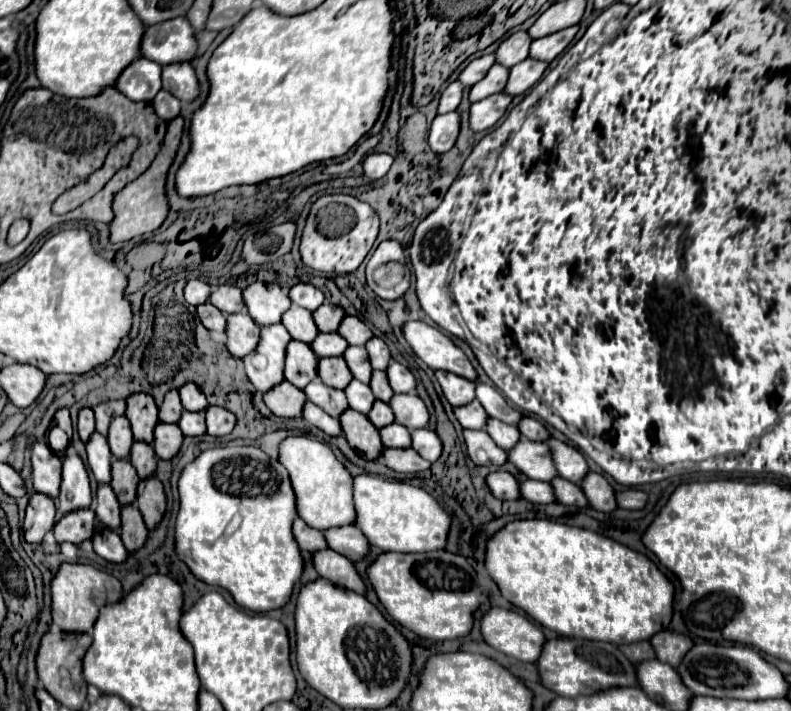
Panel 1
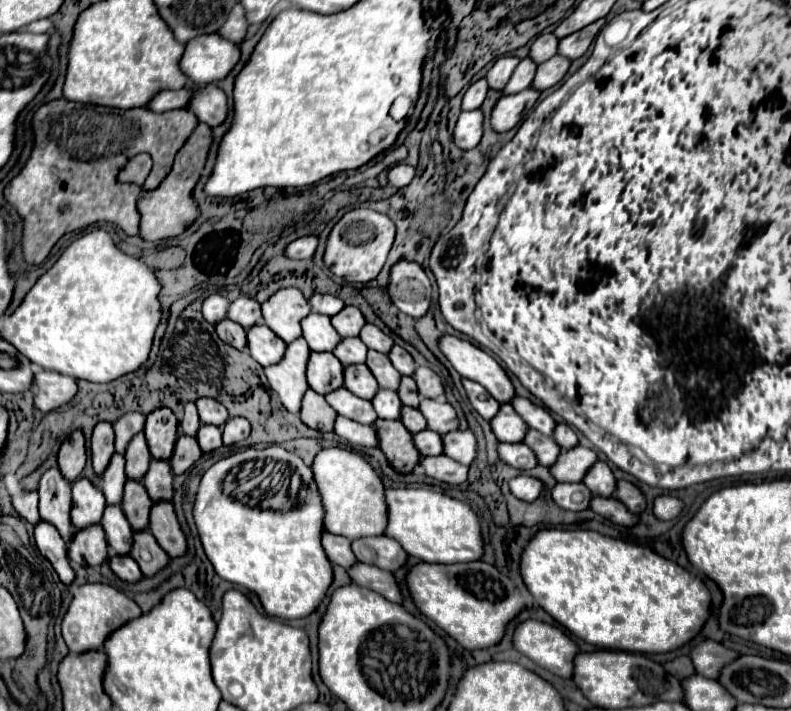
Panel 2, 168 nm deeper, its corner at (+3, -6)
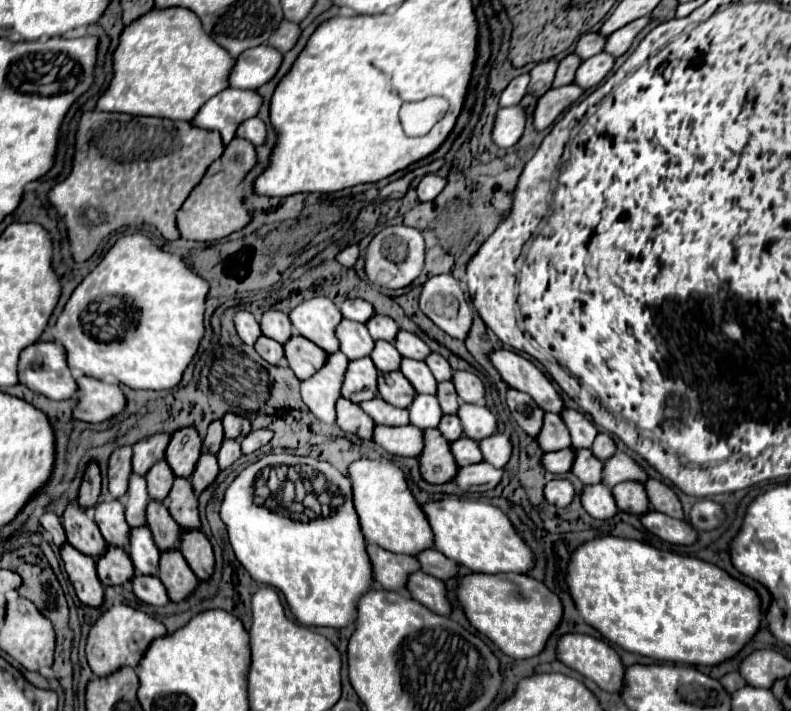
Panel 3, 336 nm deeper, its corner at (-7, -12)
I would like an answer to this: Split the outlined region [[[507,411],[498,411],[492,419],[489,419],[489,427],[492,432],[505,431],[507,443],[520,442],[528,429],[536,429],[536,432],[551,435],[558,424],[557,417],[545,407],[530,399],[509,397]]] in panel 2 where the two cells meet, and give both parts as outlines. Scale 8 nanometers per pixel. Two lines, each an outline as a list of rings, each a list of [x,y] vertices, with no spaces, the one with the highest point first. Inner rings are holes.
[[[514,395],[509,397],[508,403],[512,405],[515,413],[524,421],[528,429],[536,429],[538,433],[551,435],[558,424],[554,414],[533,400]]]
[[[507,405],[507,411],[503,407],[503,411],[498,411],[492,419],[489,419],[489,427],[492,432],[505,431],[507,433],[507,443],[520,442],[528,430],[527,425],[515,413],[512,405]]]

